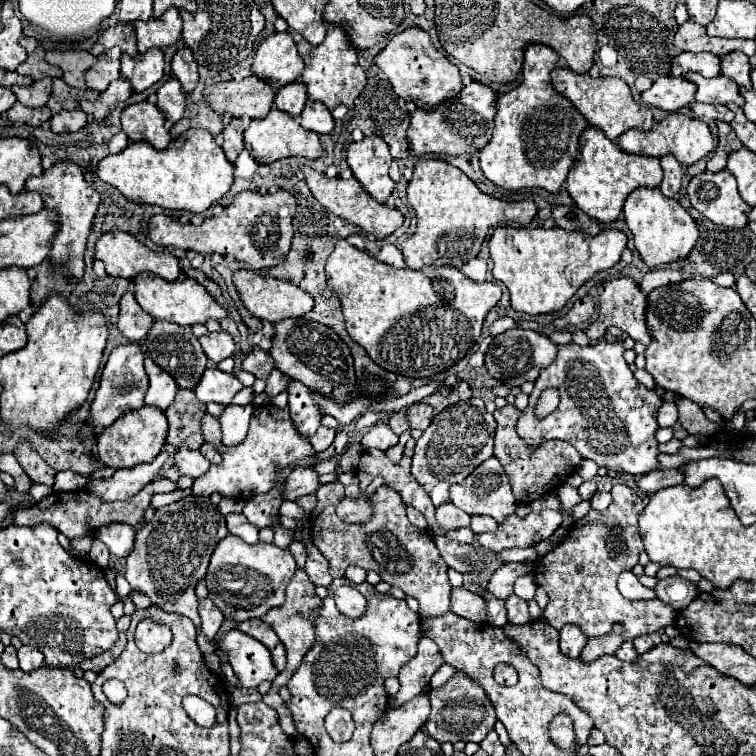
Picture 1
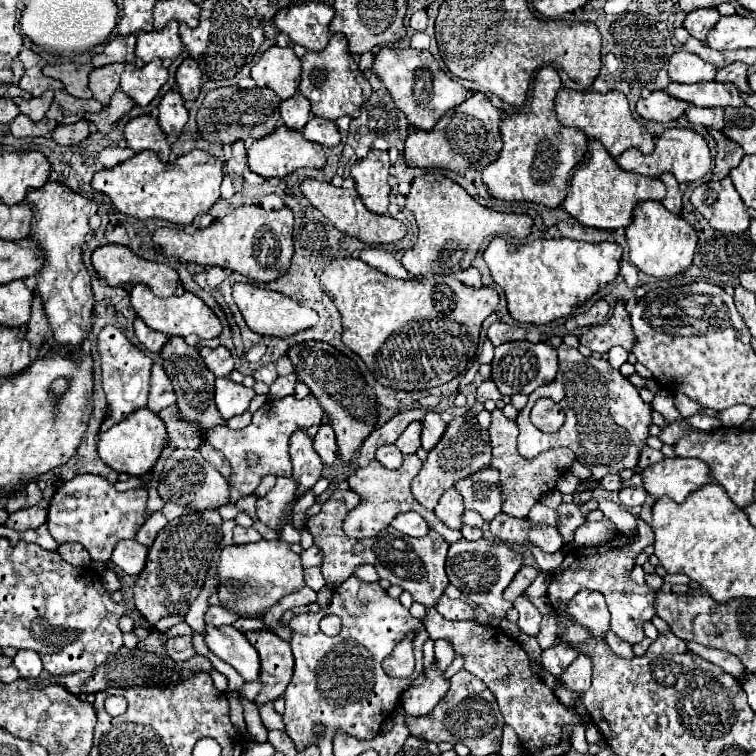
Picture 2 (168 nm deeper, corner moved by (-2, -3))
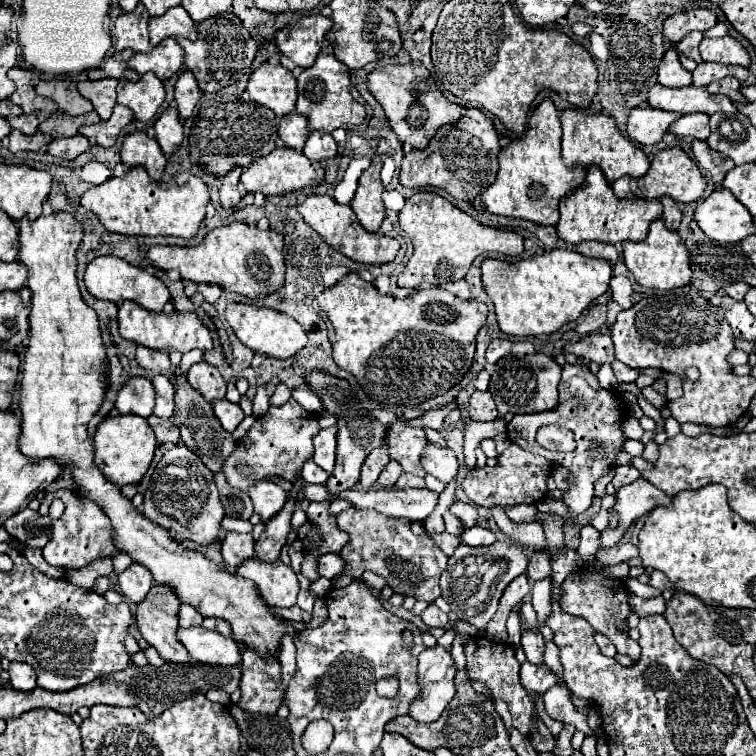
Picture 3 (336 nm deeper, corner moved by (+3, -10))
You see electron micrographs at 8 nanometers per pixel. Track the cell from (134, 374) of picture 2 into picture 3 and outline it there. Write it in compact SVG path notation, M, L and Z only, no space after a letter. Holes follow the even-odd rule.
M129 377L127 383L121 385L115 399L115 409L121 415L133 413L141 417L149 417L155 405L155 389L147 377Z

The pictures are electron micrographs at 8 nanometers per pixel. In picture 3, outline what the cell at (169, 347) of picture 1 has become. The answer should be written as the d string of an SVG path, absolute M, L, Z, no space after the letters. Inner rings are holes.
M181 369L175 371L175 375L171 375L171 383L175 387L175 411L171 415L171 423L175 423L181 431L181 439L183 443L213 471L221 471L223 461L231 455L231 451L235 449L235 439L231 437L229 431L223 431L219 419L215 419L213 407L211 403L207 403L207 399L203 399L203 395L199 395L199 391L195 391L191 387L191 383L187 383L187 375L181 373Z

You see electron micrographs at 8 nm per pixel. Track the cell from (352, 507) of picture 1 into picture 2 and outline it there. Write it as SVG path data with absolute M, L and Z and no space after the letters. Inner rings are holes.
M404 456L404 464L402 468L398 468L396 472L388 470L388 468L380 468L378 460L374 460L370 466L366 468L358 468L350 478L348 478L348 484L350 484L350 490L354 490L356 494L360 494L360 504L346 516L344 520L344 532L352 538L370 538L370 536L376 536L380 530L388 528L392 524L392 520L400 514L400 512L418 512L428 528L436 530L438 534L444 536L444 540L448 544L454 544L458 540L462 540L462 532L460 530L450 530L446 524L442 524L436 514L432 510L426 510L426 508L420 508L420 504L416 504L416 500L412 500L412 492L410 492L410 482L412 478L420 472L422 468L422 462L418 456Z

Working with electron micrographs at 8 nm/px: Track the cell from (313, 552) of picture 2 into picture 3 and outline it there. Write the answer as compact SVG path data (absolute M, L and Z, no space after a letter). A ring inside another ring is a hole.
M327 553L317 559L317 571L325 579L335 579L345 567L345 561L337 553Z

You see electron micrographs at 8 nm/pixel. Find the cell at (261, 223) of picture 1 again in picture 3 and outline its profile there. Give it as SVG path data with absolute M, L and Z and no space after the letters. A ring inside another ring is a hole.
M241 221L213 229L197 247L155 245L149 249L147 257L155 267L163 271L177 269L187 281L215 283L227 291L241 293L251 299L267 297L269 293L277 291L285 281L283 235L273 229L261 231L257 225L247 225Z

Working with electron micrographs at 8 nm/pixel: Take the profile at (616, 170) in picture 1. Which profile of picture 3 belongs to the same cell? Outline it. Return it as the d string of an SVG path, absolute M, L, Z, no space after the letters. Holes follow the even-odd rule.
M591 165L587 169L587 177L585 181L575 189L571 191L569 195L563 197L561 201L561 219L557 223L557 233L563 241L575 245L579 241L603 241L603 243L621 243L621 241L643 241L647 231L649 231L649 223L653 219L659 219L661 217L661 201L659 199L635 199L635 195L627 195L627 199L619 199L613 191L611 191L611 185L609 181L605 179L603 171L597 167L597 165Z

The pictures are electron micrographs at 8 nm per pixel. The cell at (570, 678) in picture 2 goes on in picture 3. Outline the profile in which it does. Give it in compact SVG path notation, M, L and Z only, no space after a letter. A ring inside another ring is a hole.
M557 683L549 691L545 691L543 699L545 699L547 713L553 719L559 719L563 723L571 723L571 725L575 725L575 729L583 732L585 735L592 734L592 729L589 727L589 723L587 723L587 715L581 713L575 707L573 695L571 695L571 691L563 683Z

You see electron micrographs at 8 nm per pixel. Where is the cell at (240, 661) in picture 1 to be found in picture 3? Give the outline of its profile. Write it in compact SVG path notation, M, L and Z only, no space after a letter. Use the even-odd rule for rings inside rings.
M197 625L189 629L179 629L177 639L185 645L193 661L219 667L233 667L233 665L239 667L241 659L239 645L233 639L219 635L217 631Z

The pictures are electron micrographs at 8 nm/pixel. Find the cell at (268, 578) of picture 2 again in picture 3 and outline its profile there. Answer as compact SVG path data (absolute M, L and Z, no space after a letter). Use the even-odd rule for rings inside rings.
M255 557L245 559L237 567L235 575L251 579L259 591L259 597L269 607L293 607L297 603L297 575L279 559L275 563L263 563Z

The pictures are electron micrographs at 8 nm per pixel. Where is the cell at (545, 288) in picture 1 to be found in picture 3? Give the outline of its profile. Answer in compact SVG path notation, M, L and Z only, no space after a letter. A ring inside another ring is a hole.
M553 249L523 261L485 259L481 263L483 287L495 305L499 329L507 335L535 337L555 333L561 325L575 321L591 301L609 289L611 263L585 257L569 249Z

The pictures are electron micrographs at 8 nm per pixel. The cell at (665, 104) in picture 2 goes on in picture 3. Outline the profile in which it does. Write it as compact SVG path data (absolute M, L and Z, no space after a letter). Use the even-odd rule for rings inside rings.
M651 105L635 107L631 109L629 121L627 121L627 133L633 141L641 145L655 145L663 139L669 125L677 121L681 115L675 115L671 111L655 109Z

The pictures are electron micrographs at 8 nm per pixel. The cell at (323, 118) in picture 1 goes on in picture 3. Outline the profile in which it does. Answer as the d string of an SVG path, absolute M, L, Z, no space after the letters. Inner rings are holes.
M311 131L307 137L307 143L303 147L303 153L311 159L311 161L323 161L323 159L331 159L337 155L337 143L329 133L323 131Z

